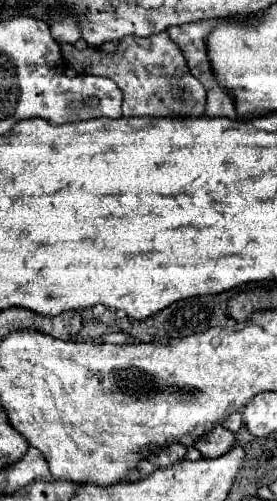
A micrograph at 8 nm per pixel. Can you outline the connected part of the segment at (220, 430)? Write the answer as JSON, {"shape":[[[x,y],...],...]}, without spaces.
{"shape":[[[216,426],[206,436],[194,442],[194,448],[198,448],[204,458],[218,458],[226,454],[232,446],[234,446],[234,434],[224,426]]]}

